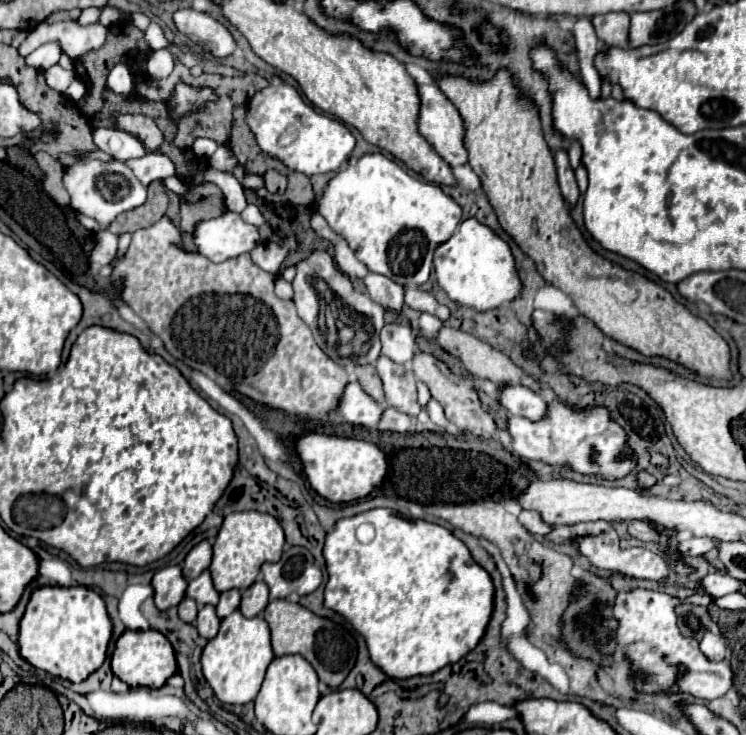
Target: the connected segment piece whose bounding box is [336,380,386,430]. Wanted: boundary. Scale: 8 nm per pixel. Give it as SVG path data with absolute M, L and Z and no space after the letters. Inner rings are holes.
M352 380L344 390L344 396L340 398L336 412L347 423L365 427L367 430L377 430L384 410L386 410L386 404L378 404L372 396L368 396L360 388L356 380Z

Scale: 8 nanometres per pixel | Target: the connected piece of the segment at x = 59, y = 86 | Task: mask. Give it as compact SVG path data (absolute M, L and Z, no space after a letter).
M56 64L46 70L46 84L58 92L64 92L70 86L70 72Z

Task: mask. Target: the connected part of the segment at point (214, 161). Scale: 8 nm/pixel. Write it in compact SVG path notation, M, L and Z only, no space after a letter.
M219 145L218 149L209 158L209 164L217 170L224 170L228 174L242 174L242 168L238 168L238 160L234 152L227 145Z

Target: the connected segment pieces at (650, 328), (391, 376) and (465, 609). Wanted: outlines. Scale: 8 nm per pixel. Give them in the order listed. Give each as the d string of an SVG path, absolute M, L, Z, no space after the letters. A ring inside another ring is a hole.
M498 68L486 82L434 74L434 82L464 118L468 162L478 174L500 226L536 262L538 274L566 292L578 314L590 318L604 336L644 356L670 358L700 376L728 380L730 348L718 332L702 318L690 314L660 284L638 272L624 270L590 250L560 194L556 164L540 128L538 106L532 98L522 96L522 88L512 82L512 72Z
M380 356L376 360L376 370L384 382L386 404L398 408L404 414L418 416L422 408L416 400L416 376L410 366L396 364L390 358Z
M376 508L376 510L368 510L368 512L362 512L362 514L356 514L356 516L350 516L350 518L340 518L336 524L334 524L334 530L326 534L326 544L324 544L324 560L326 560L326 570L328 570L328 582L326 582L326 588L324 588L324 604L326 608L342 614L366 640L368 644L368 652L370 652L370 658L372 662L388 676L388 678L412 678L412 676L428 676L428 674L434 674L438 672L440 668L452 664L452 662L458 662L464 654L468 654L470 650L476 648L476 644L480 642L480 638L484 636L484 630L490 622L490 616L492 616L492 610L494 610L494 584L488 576L488 572L484 568L480 568L468 548L456 538L452 536L452 532L448 532L446 528L438 526L438 524L430 524L430 522L424 522L424 520L412 520L412 518L402 518L394 512L388 512L388 508ZM360 524L372 524L374 526L374 532L376 536L372 538L372 542L368 544L362 544L358 542L356 538L356 528Z

